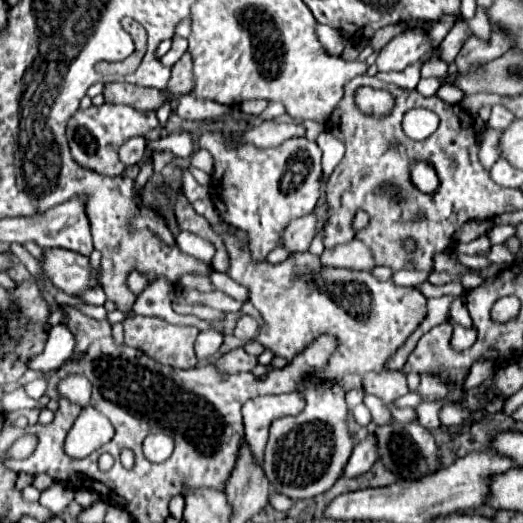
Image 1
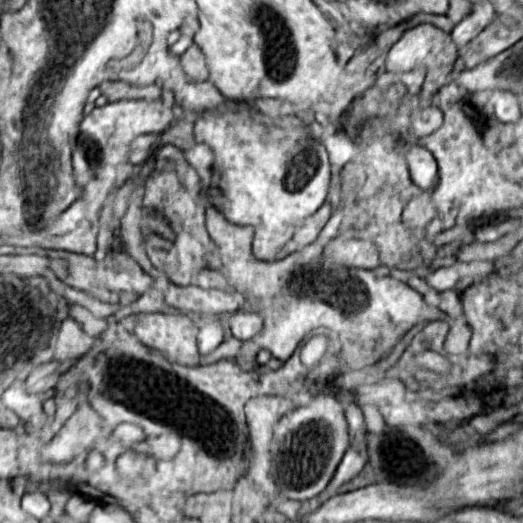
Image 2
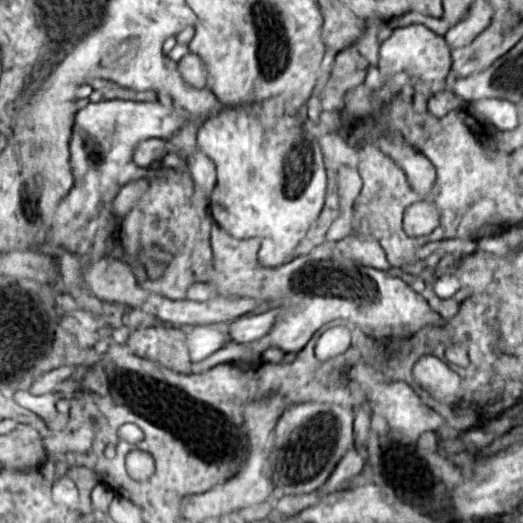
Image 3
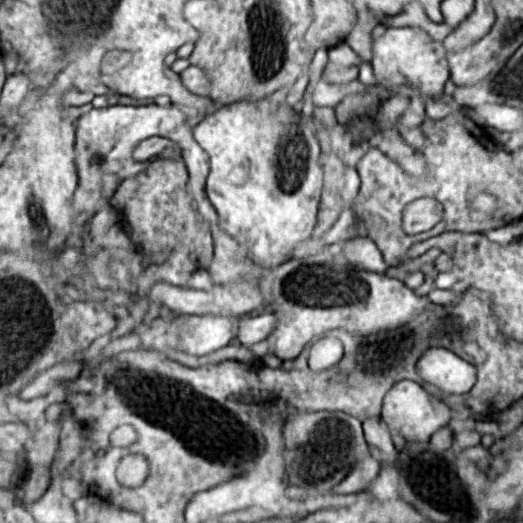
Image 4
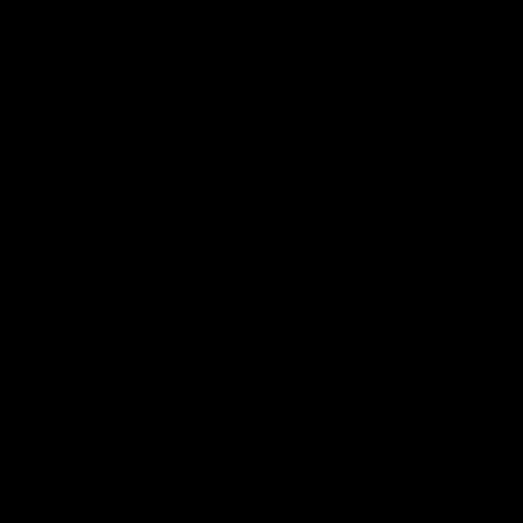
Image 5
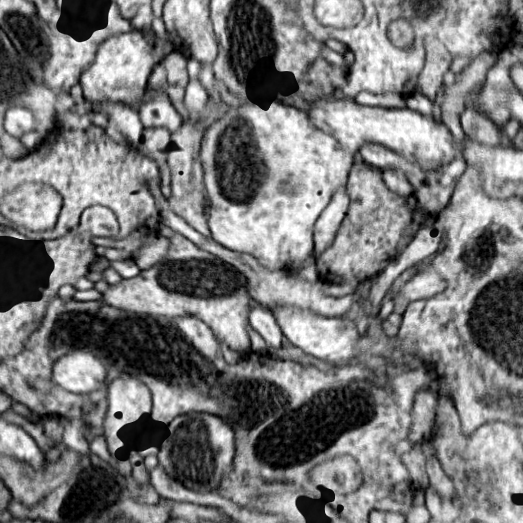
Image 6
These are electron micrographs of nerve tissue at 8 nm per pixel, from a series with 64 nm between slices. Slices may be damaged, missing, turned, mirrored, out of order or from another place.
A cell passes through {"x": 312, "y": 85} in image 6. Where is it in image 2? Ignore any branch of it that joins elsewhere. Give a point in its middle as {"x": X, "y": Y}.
{"x": 194, "y": 66}

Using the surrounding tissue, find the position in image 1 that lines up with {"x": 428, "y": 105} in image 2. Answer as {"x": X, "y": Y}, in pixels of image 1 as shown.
{"x": 423, "y": 109}

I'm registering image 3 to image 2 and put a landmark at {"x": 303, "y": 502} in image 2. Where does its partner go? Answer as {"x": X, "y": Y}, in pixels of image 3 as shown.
{"x": 299, "y": 497}

